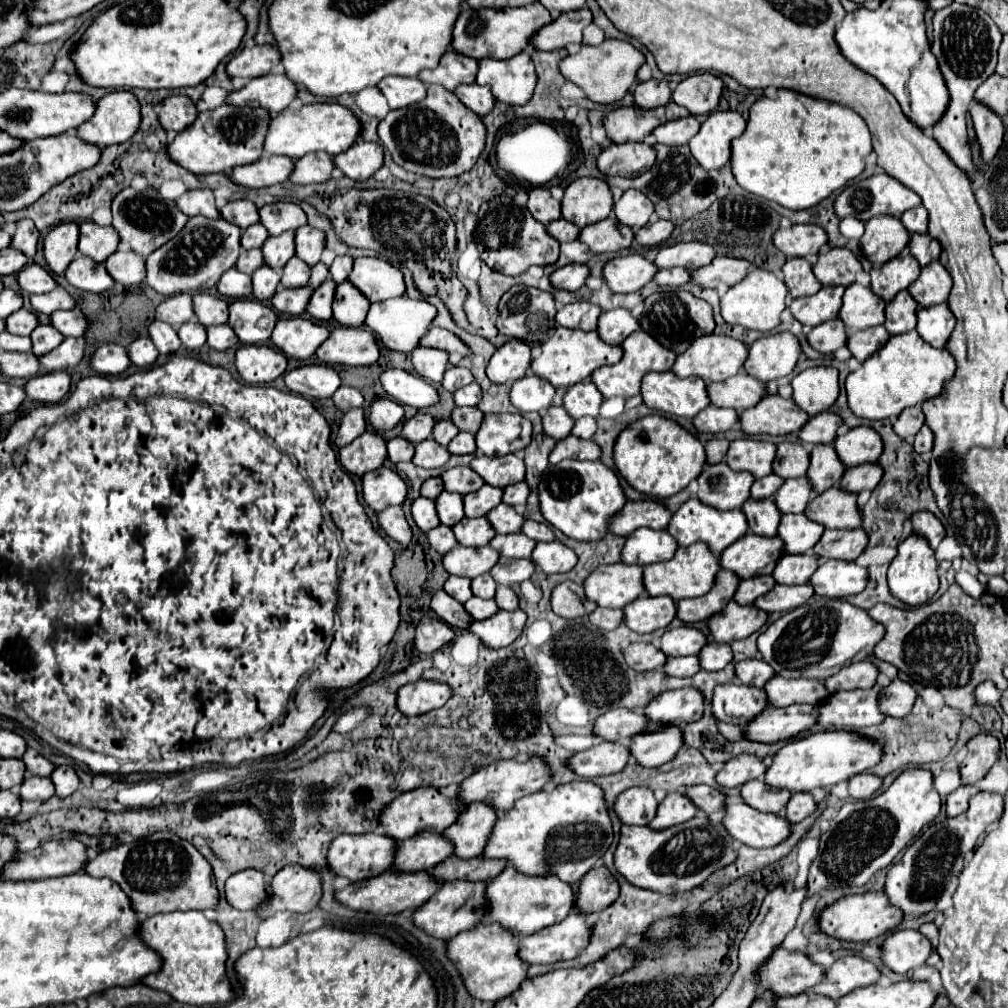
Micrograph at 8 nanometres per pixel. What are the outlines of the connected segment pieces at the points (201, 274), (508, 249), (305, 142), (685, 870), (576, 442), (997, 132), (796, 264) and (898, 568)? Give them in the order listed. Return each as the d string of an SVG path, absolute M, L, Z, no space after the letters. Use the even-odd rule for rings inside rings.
M195 217L183 227L175 239L167 241L155 253L147 257L147 283L161 295L185 293L185 291L199 291L207 287L217 287L221 275L235 267L235 259L241 253L241 229L225 219L207 219Z
M499 195L491 201L483 203L477 215L477 227L473 233L473 241L481 253L481 259L497 273L503 275L521 275L529 267L547 267L557 263L559 259L559 241L553 239L545 225L537 223L527 211L527 207L519 207L513 197Z
M313 103L313 105L301 105L297 109L289 107L271 119L269 133L265 139L265 151L273 155L287 155L293 159L299 159L305 153L313 151L327 151L329 155L339 155L357 141L361 129L363 129L361 121L347 107L339 103Z
M695 817L663 831L655 831L651 827L623 825L621 839L615 851L615 867L629 883L663 895L691 891L693 887L703 885L717 869L735 863L735 859L735 841L731 839L731 835L727 835L723 823L711 823L707 817ZM693 829L707 829L705 833L709 841L705 845L697 845Z
M569 435L561 441L557 441L555 449L549 455L549 463L555 465L563 459L591 459L591 461L595 461L599 457L601 457L601 449L597 443Z
M977 101L971 105L971 119L973 119L975 133L981 145L981 155L985 161L991 161L1003 143L1005 125L1001 117L995 115L993 109Z
M803 257L789 259L783 267L783 273L785 273L785 283L789 287L789 293L793 297L813 295L821 289L821 283L815 279L815 275L811 271L811 263Z
M909 535L901 545L899 545L899 553L897 557L891 561L889 571L887 571L887 579L889 579L889 589L891 593L901 599L903 603L917 607L923 605L927 599L931 599L935 595L935 591L939 589L939 577L937 577L937 559L935 559L935 551L931 547L927 547L927 543L923 543L923 539L919 539L919 535Z

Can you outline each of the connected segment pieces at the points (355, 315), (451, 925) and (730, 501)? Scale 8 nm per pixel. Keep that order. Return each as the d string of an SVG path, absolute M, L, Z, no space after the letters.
M343 281L337 285L333 301L333 317L347 327L363 327L371 303L361 295L357 287Z
M455 879L455 883L443 883L441 889L415 913L415 925L425 929L429 935L447 941L459 931L471 929L477 923L481 923L483 891L487 891L487 883L467 883L463 879Z
M727 463L707 465L703 473L697 477L699 491L697 497L715 507L715 509L739 509L751 497L751 483L755 477L749 471L735 473L727 467Z

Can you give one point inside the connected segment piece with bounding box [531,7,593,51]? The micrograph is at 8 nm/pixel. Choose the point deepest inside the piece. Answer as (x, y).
(569, 27)

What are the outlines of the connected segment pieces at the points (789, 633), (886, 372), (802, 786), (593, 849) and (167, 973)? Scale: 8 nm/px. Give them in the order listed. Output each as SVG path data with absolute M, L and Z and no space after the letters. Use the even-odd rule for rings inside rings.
M813 595L803 607L787 611L773 621L759 635L757 647L777 675L823 681L835 675L845 663L851 663L859 653L871 653L879 639L883 639L883 625L875 623L867 611L843 599Z
M917 331L891 335L889 343L875 351L875 355L871 355L871 359L861 365L861 369L849 373L845 381L849 407L855 415L865 419L897 417L903 409L937 397L945 383L953 379L951 375L955 375L955 369L957 363L949 351L931 347Z
M819 731L809 737L787 743L777 751L765 773L765 783L775 789L811 791L815 787L831 787L837 781L847 781L865 769L871 769L883 757L883 747L875 739L863 739L851 731Z
M573 781L527 795L497 821L485 857L507 859L511 867L525 875L557 875L575 883L593 869L613 843L613 827L603 789L593 781Z
M185 911L171 915L155 915L141 923L143 941L161 955L163 967L159 973L143 977L143 983L169 993L179 1003L189 1005L223 1005L235 997L235 989L227 979L227 945L223 929L209 921L201 911Z

